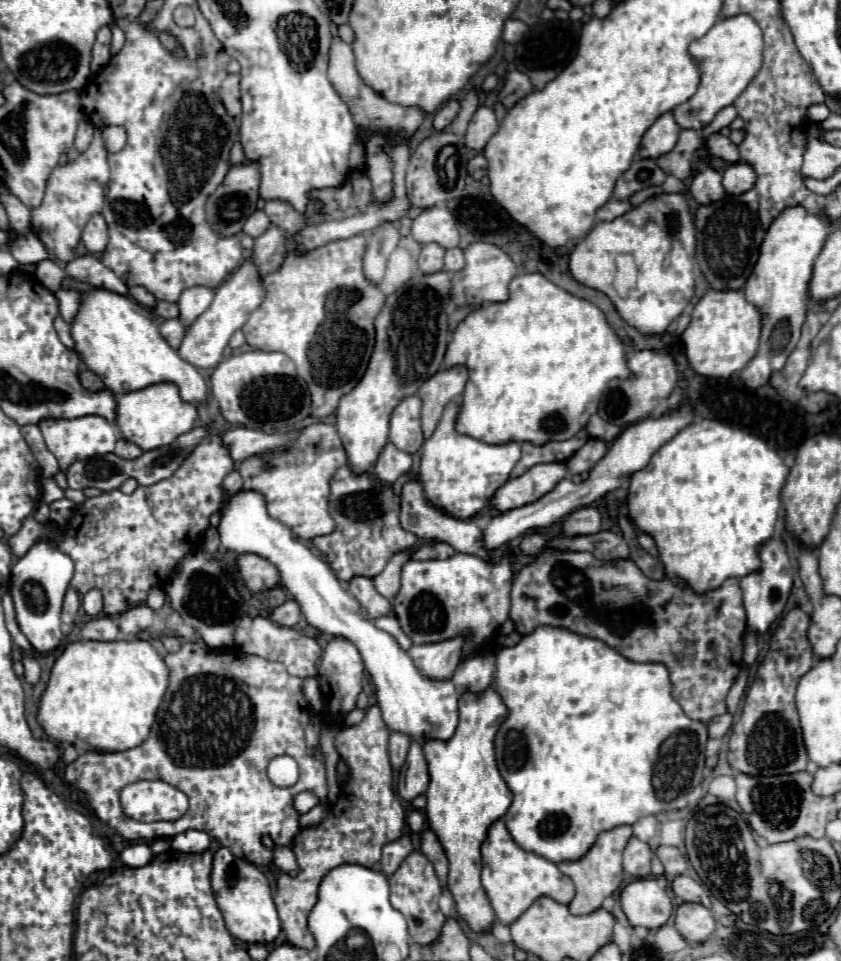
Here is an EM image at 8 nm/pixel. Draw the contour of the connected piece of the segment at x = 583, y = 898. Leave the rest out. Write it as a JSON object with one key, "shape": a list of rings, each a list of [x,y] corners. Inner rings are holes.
{"shape":[[[620,825],[618,829],[612,829],[610,833],[602,833],[598,837],[598,841],[590,847],[590,853],[586,853],[586,857],[582,857],[578,861],[568,861],[568,863],[558,865],[558,869],[564,875],[568,875],[576,885],[576,897],[568,905],[570,913],[574,913],[574,915],[592,913],[602,905],[602,901],[606,897],[610,897],[614,891],[620,889],[620,885],[624,881],[622,849],[626,847],[630,837],[632,837],[632,827],[630,825]]]}

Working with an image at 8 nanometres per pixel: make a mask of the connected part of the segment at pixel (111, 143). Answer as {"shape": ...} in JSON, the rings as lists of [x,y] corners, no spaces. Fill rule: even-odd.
{"shape":[[[106,127],[102,129],[102,139],[106,151],[120,151],[126,145],[126,131],[122,127]]]}

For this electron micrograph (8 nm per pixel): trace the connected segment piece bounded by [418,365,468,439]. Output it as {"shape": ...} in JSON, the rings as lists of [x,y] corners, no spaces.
{"shape":[[[456,365],[448,371],[440,369],[434,377],[430,377],[430,381],[426,381],[422,385],[418,395],[422,399],[422,433],[424,433],[424,439],[428,439],[434,433],[446,403],[450,403],[452,399],[458,399],[462,395],[466,381],[468,381],[466,367]]]}

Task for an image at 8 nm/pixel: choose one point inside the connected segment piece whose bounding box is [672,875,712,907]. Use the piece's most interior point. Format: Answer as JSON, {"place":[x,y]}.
{"place":[684,888]}

